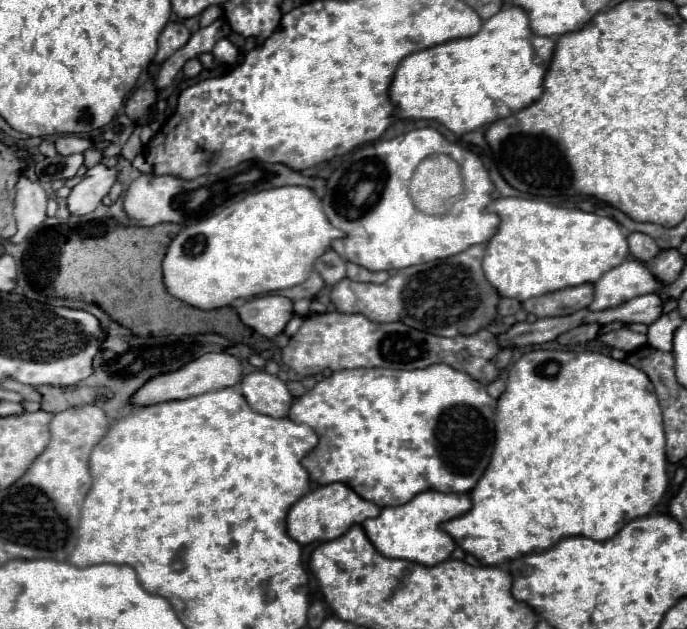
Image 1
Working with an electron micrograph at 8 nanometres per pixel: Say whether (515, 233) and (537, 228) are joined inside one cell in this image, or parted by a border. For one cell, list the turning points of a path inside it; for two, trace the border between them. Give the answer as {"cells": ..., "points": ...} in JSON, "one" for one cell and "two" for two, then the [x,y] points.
{"cells":"one","points":[[526,233]]}

